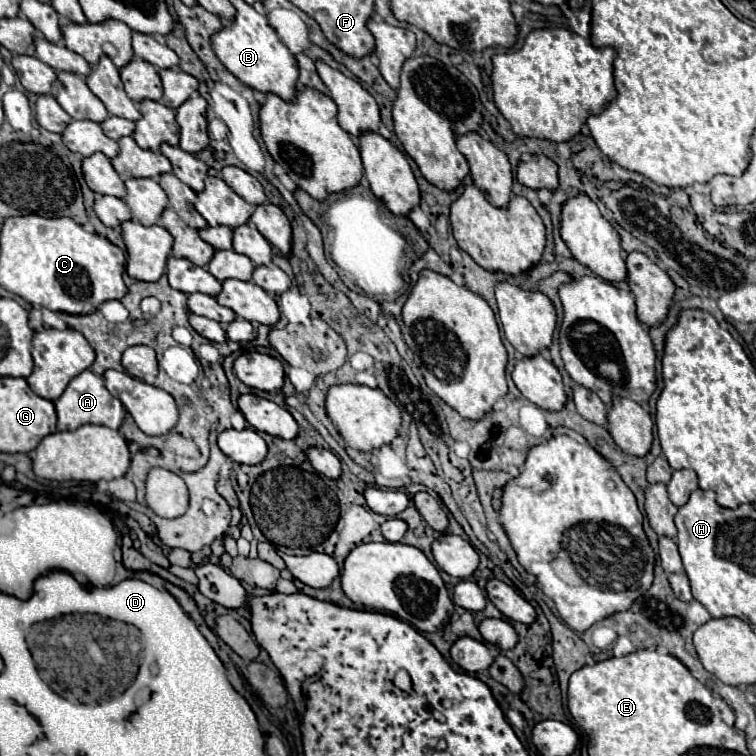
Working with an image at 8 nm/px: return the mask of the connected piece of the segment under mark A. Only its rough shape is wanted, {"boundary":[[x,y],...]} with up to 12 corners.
{"boundary":[[91,370],[55,400],[57,430],[119,428],[125,408]]}

